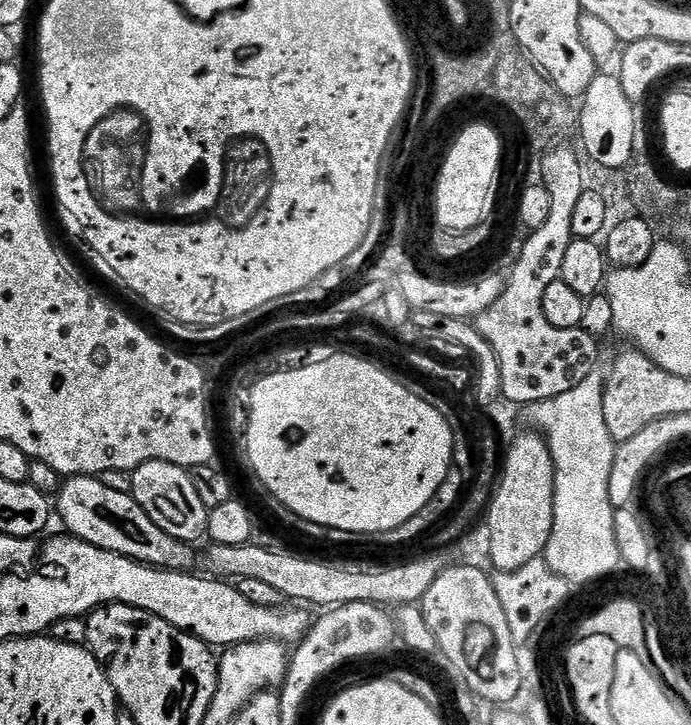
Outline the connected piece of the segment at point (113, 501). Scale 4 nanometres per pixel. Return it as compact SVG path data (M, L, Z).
M70 476L61 483L54 504L58 509L58 516L60 512L68 527L65 529L80 540L90 542L107 552L122 554L139 564L191 573L196 568L197 549L166 534L166 530L162 530L162 526L158 526L150 518L150 514L142 510L142 506L138 506L131 494L125 489L123 492L120 488L111 488L106 481L107 479L98 476Z

